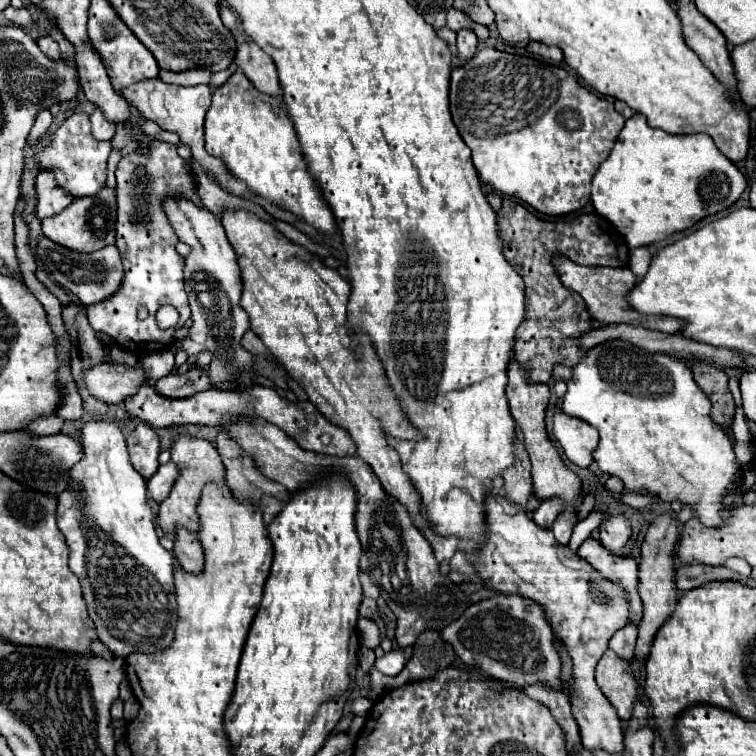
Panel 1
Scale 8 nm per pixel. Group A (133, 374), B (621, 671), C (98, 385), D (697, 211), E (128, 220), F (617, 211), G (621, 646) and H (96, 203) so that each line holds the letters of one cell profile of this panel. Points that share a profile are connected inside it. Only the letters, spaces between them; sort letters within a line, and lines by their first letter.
A C
B
D F
E
G
H

